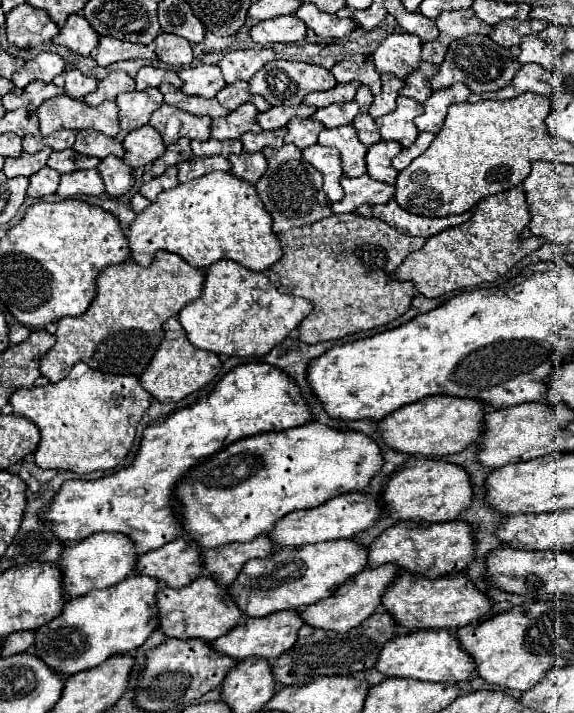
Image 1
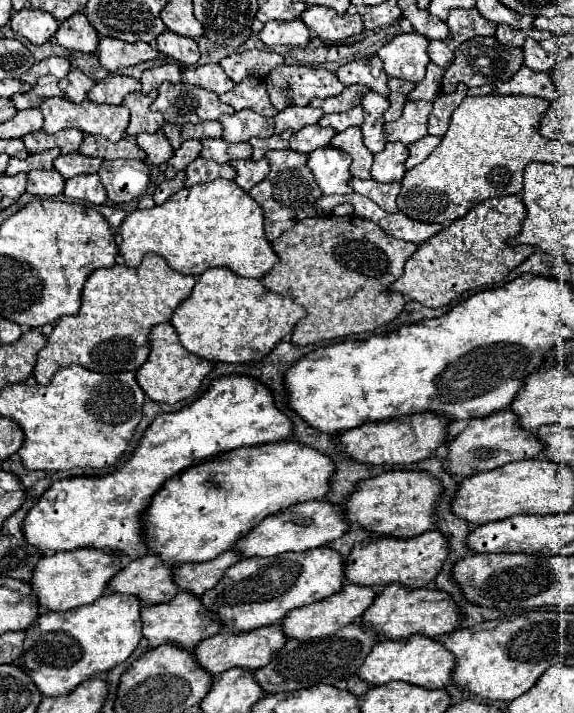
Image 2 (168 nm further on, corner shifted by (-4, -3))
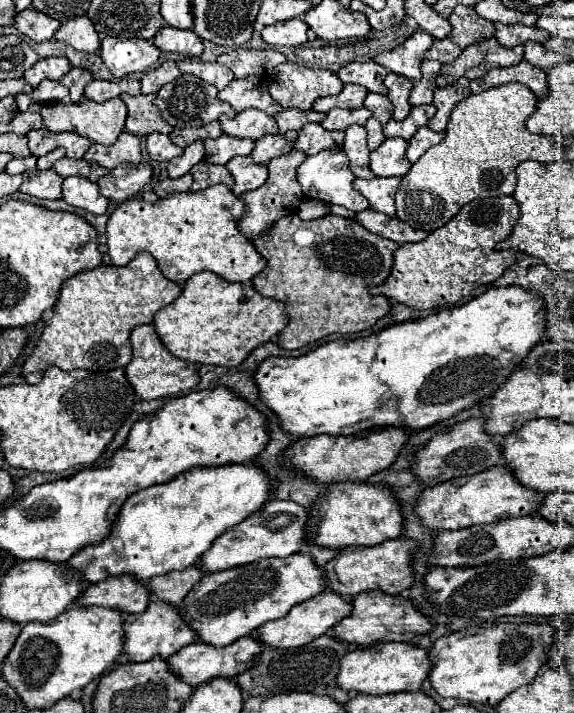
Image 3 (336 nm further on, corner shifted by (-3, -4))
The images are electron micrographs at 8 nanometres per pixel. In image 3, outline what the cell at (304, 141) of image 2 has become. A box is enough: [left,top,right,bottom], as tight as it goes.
[294,124,344,154]

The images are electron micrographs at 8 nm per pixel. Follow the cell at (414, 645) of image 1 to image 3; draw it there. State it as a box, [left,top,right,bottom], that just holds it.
[336,642,430,696]

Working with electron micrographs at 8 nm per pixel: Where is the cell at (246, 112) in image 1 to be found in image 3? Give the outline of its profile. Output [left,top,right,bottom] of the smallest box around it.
[218,110,278,140]

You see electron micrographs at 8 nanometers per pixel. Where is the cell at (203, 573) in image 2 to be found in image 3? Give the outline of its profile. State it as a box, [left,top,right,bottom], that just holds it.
[148,566,204,606]

